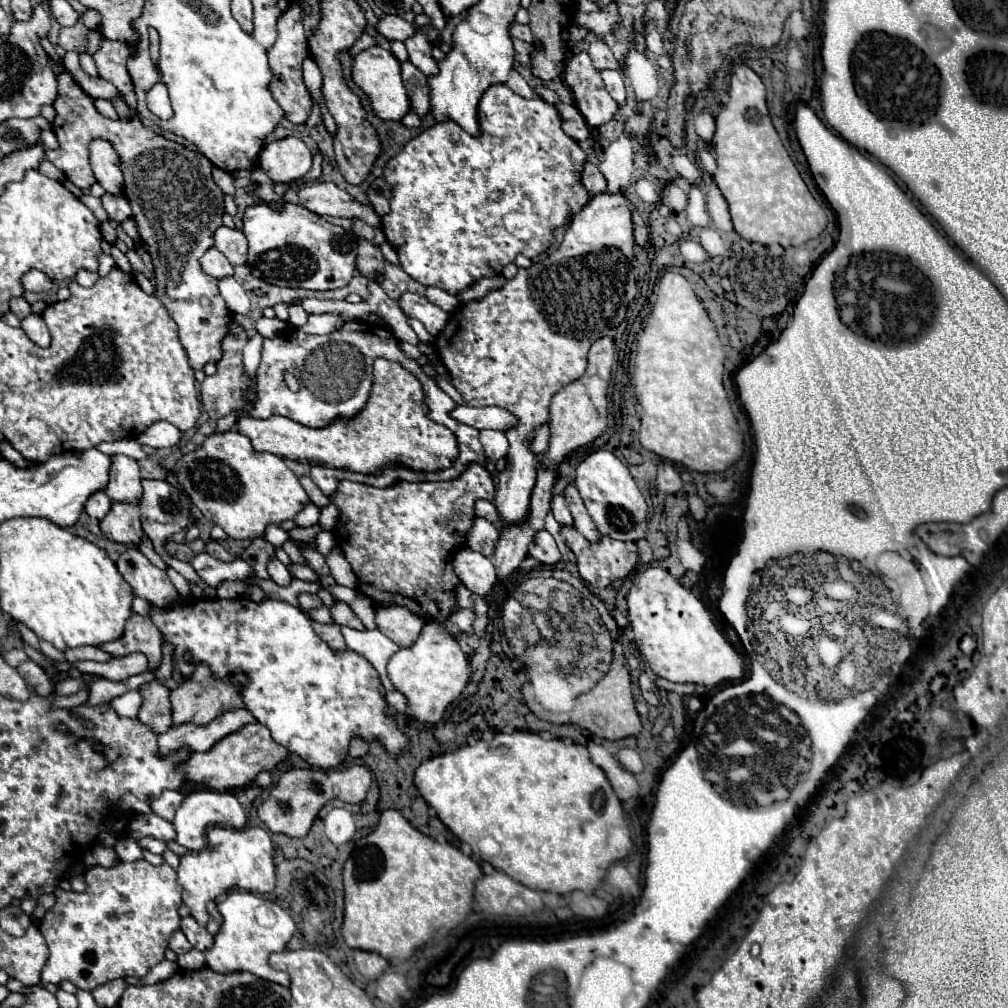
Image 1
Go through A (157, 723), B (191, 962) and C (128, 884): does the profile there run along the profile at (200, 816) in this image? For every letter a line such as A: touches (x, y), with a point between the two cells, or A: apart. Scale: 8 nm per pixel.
A: apart
B: apart
C: apart

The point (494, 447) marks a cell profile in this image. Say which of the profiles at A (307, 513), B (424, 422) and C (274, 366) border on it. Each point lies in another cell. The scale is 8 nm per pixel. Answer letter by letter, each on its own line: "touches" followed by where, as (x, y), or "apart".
A: apart
B: apart
C: touches (481, 444)

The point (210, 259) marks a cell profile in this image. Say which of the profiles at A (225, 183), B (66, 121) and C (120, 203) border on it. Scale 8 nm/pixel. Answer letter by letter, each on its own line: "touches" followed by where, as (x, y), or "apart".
A: apart
B: touches (200, 264)
C: apart

